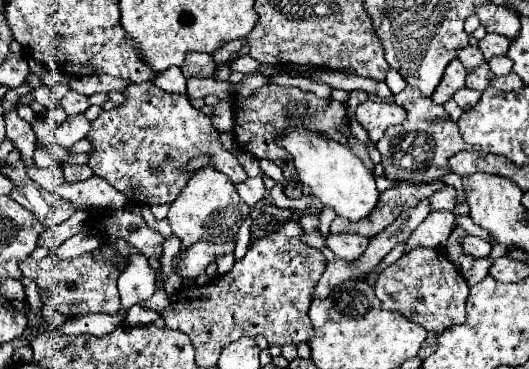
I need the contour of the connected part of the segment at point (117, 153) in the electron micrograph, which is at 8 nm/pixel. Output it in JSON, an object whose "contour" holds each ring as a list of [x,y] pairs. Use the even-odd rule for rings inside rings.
{"contour":[[[152,82],[130,84],[122,94],[124,102],[114,110],[104,110],[92,122],[86,140],[92,144],[88,166],[96,176],[116,186],[128,202],[138,202],[140,206],[172,204],[194,174],[184,168],[190,160],[200,156],[208,156],[208,166],[226,174],[230,182],[238,184],[246,180],[246,172],[238,164],[236,156],[222,146],[212,120],[196,110],[186,94],[168,94],[158,86],[152,86]]]}

